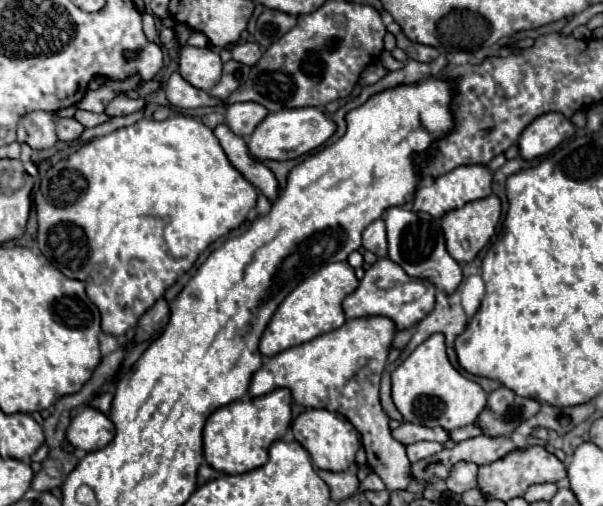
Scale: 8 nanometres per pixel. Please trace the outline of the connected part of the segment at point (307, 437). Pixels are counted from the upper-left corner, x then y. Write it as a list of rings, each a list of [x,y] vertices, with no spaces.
[[[307,409],[303,411],[291,425],[295,441],[299,441],[311,455],[315,467],[325,471],[347,471],[355,461],[355,455],[361,447],[359,435],[355,427],[341,417],[339,413],[331,413],[327,409]]]

